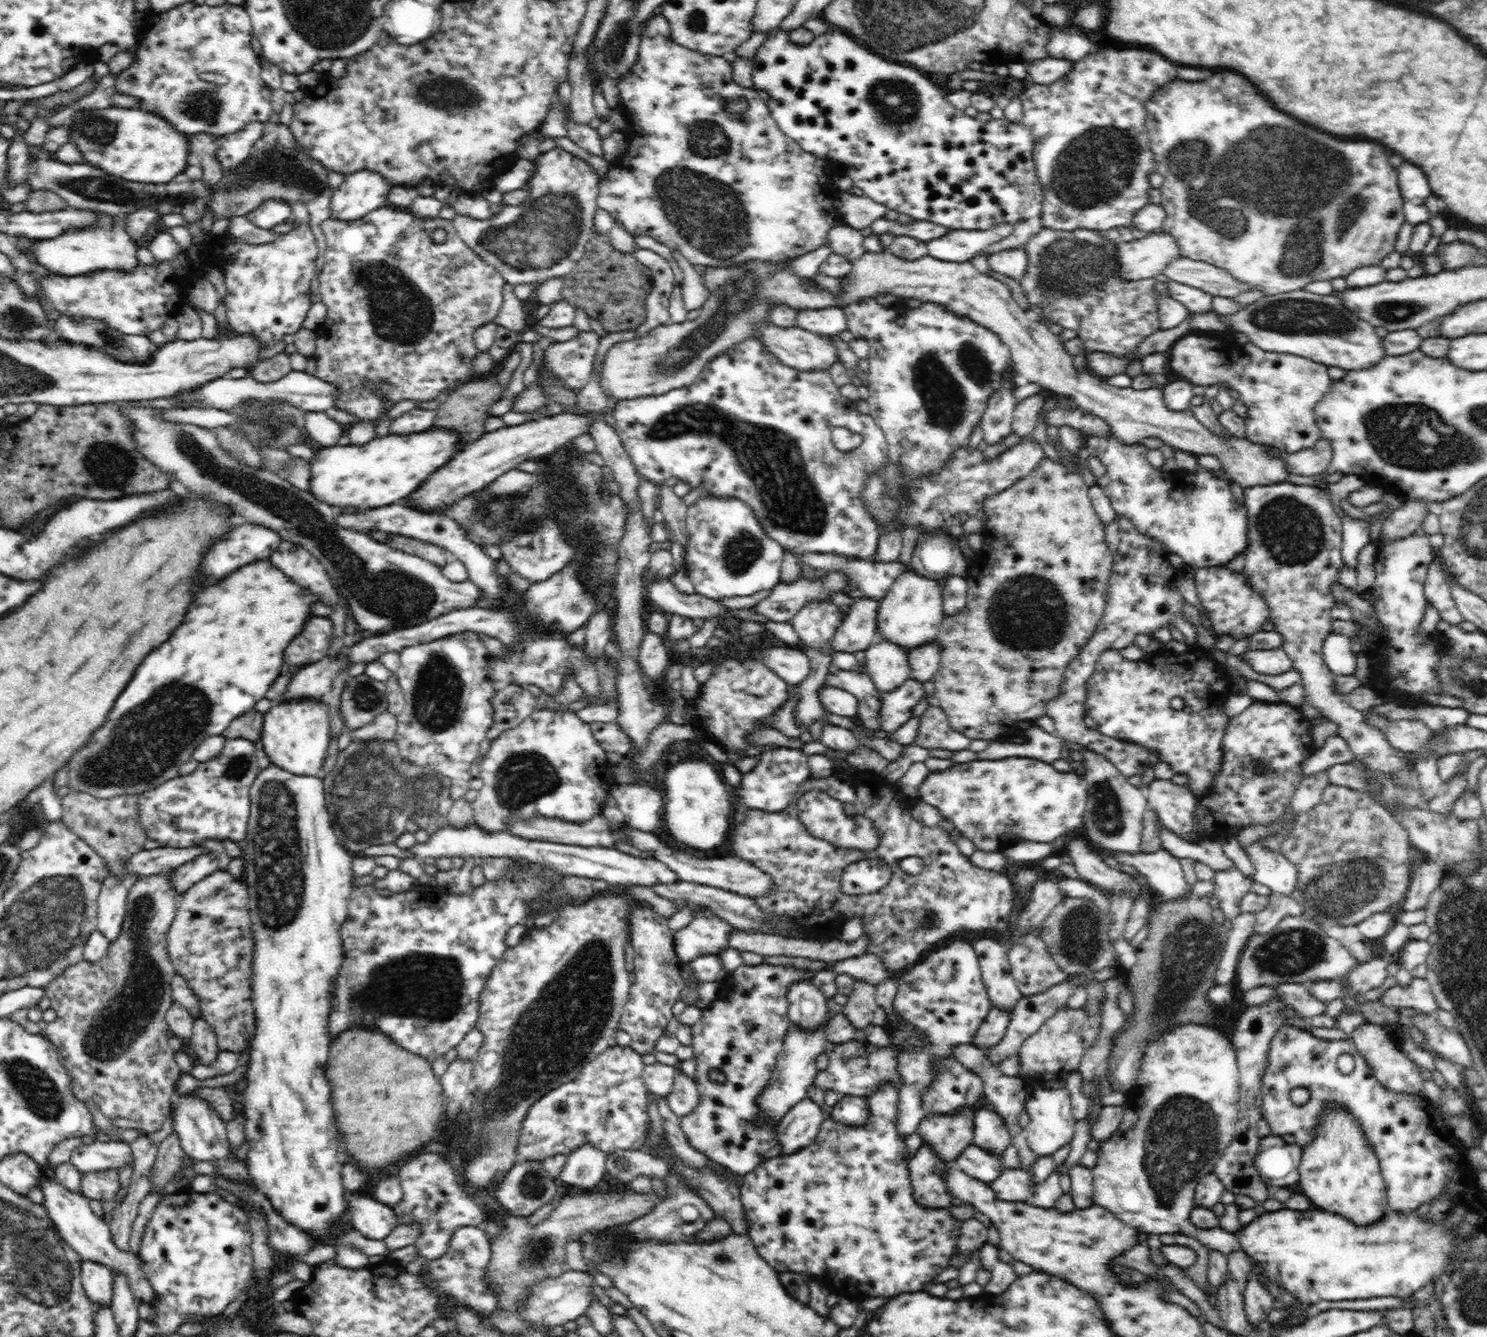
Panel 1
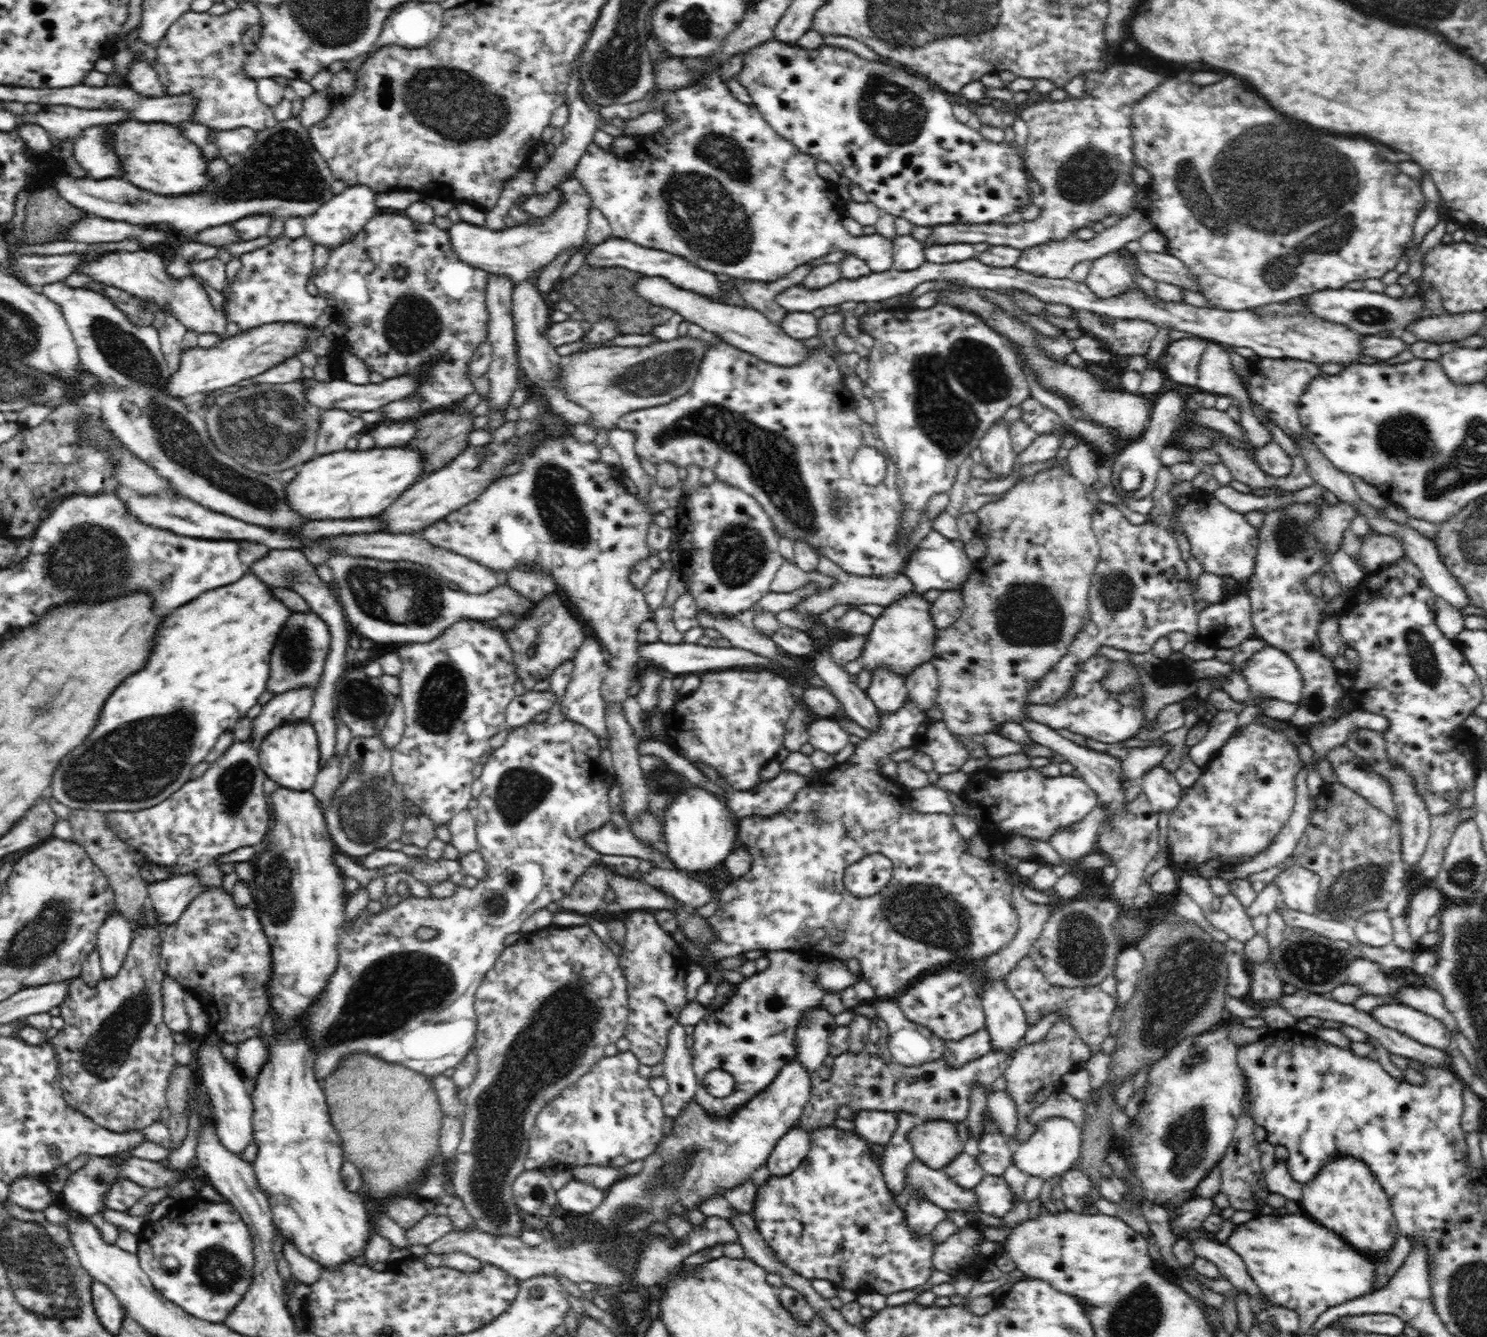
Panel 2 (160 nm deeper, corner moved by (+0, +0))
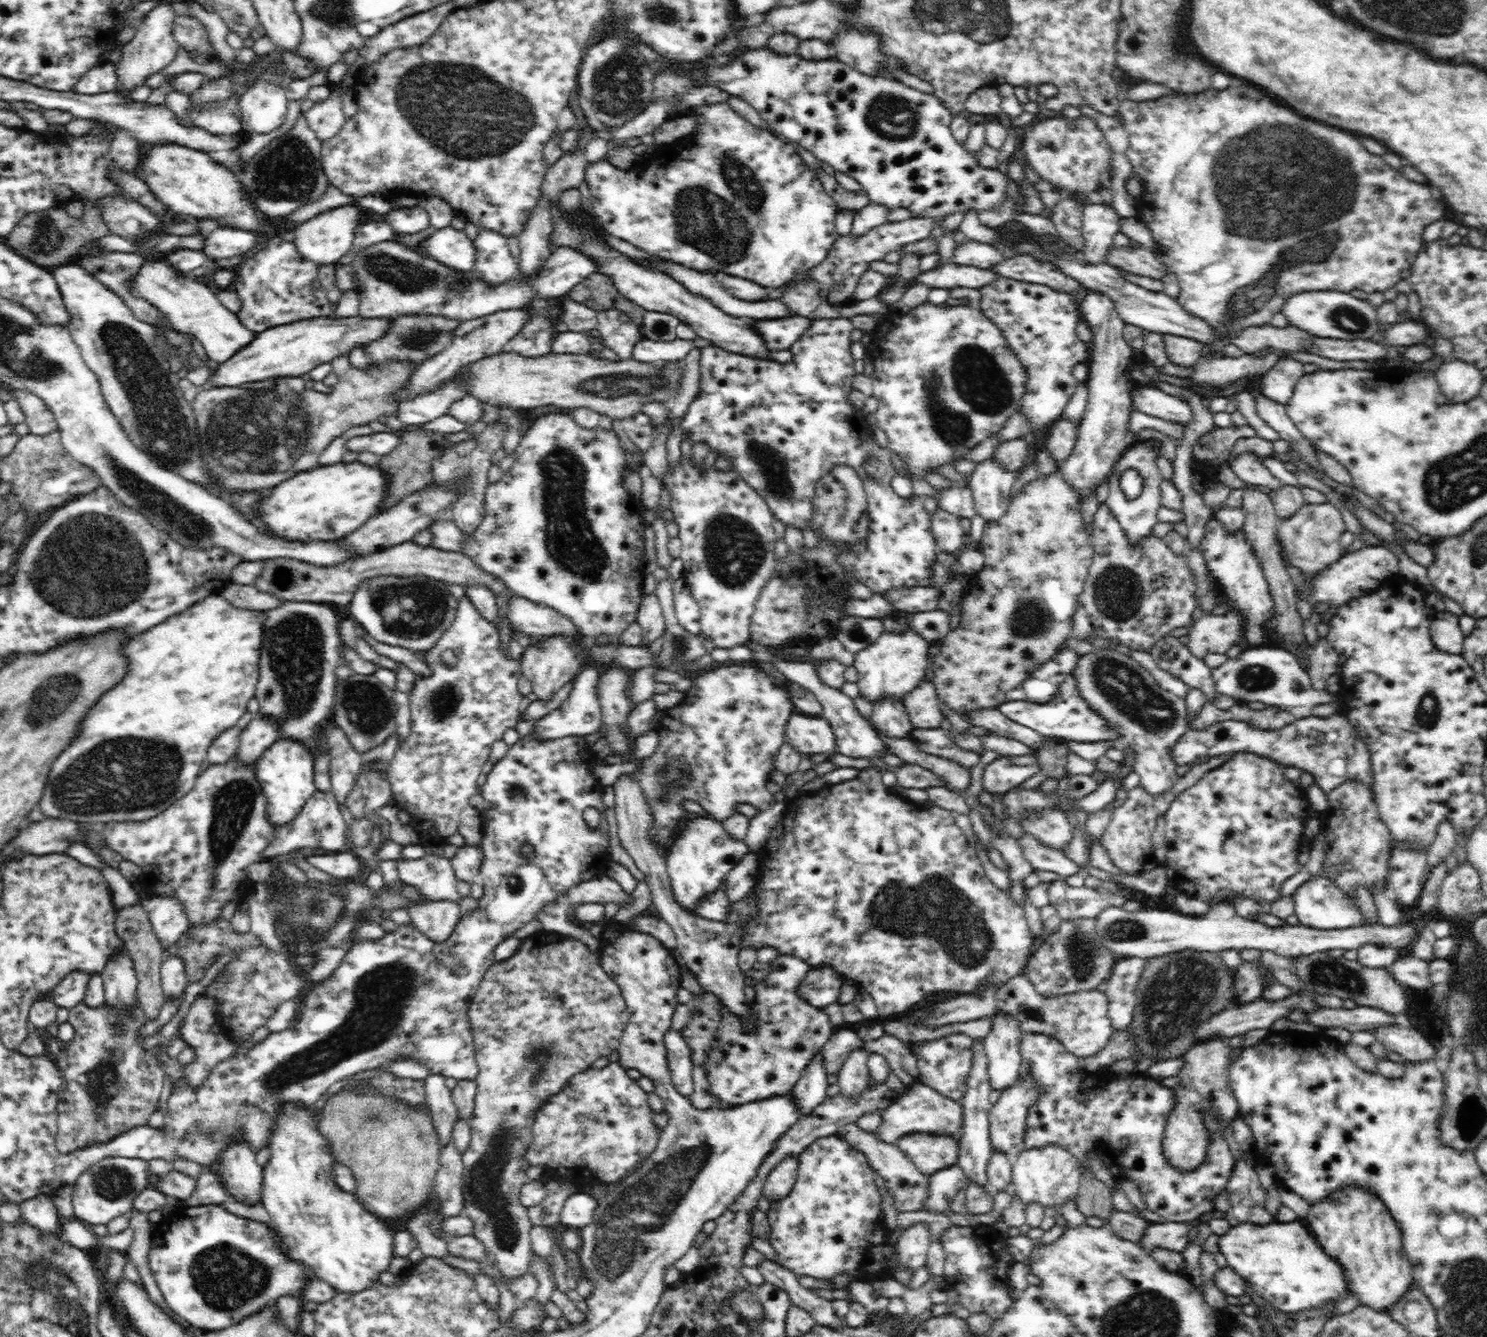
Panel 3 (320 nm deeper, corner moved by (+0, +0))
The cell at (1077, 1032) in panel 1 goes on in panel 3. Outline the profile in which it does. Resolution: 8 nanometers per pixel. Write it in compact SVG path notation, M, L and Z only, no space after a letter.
M1031 1074L1025 1080L1018 1078L1014 1086L1006 1088L1000 1092L999 1099L993 1105L989 1112L990 1121L990 1141L992 1149L996 1152L1004 1152L1012 1160L1017 1158L1024 1151L1024 1133L1026 1133L1026 1117L1028 1109L1036 1102L1037 1084L1033 1081Z

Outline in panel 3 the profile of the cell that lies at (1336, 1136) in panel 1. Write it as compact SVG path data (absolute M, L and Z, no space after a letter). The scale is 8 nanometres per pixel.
M1342 1186L1338 1189L1327 1200L1310 1208L1309 1216L1305 1220L1306 1226L1310 1226L1318 1244L1326 1248L1325 1253L1332 1256L1344 1271L1347 1289L1356 1296L1359 1306L1386 1313L1386 1310L1390 1310L1390 1306L1394 1306L1394 1302L1398 1302L1413 1285L1413 1269L1402 1244L1401 1230L1388 1208L1374 1193L1370 1193L1368 1188Z

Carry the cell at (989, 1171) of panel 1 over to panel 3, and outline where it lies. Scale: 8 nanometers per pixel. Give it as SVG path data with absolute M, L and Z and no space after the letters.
M958 1164L930 1175L930 1196L924 1204L924 1211L946 1213L956 1194L969 1183Z

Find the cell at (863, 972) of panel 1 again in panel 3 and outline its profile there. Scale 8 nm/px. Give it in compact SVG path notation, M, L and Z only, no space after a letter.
M812 967L797 991L814 1008L823 1009L828 1004L838 1003L843 981L833 968Z

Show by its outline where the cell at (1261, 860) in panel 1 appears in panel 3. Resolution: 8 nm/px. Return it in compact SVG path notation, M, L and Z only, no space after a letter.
M1314 875L1310 880L1300 884L1292 894L1294 912L1302 925L1312 928L1330 930L1334 928L1361 927L1366 922L1355 897L1342 890L1326 876Z

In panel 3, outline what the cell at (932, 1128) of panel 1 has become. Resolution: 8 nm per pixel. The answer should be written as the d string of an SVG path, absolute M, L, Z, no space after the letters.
M914 1133L898 1140L895 1146L924 1175L956 1166L959 1156L959 1142L953 1137L936 1134Z

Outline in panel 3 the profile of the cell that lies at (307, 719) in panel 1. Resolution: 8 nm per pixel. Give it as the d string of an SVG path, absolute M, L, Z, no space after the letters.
M278 739L254 764L254 772L266 795L266 818L274 827L292 822L317 792L314 778L313 747L294 740Z

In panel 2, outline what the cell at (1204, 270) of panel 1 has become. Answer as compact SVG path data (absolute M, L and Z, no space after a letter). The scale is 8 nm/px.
M1140 251L1136 255L1135 263L1139 272L1148 279L1175 284L1182 289L1198 292L1197 280L1189 276L1188 267L1168 253Z

